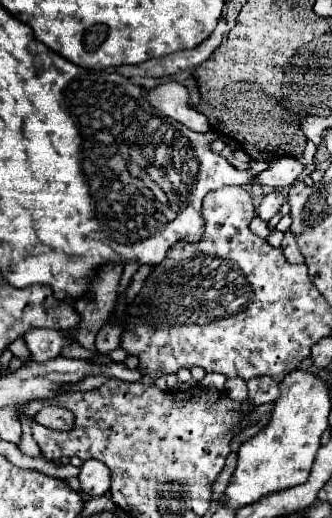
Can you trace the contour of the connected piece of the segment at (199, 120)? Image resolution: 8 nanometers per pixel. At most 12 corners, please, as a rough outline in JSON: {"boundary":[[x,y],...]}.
{"boundary":[[176,81],[150,89],[152,107],[198,133],[206,117],[188,105],[188,89]]}

